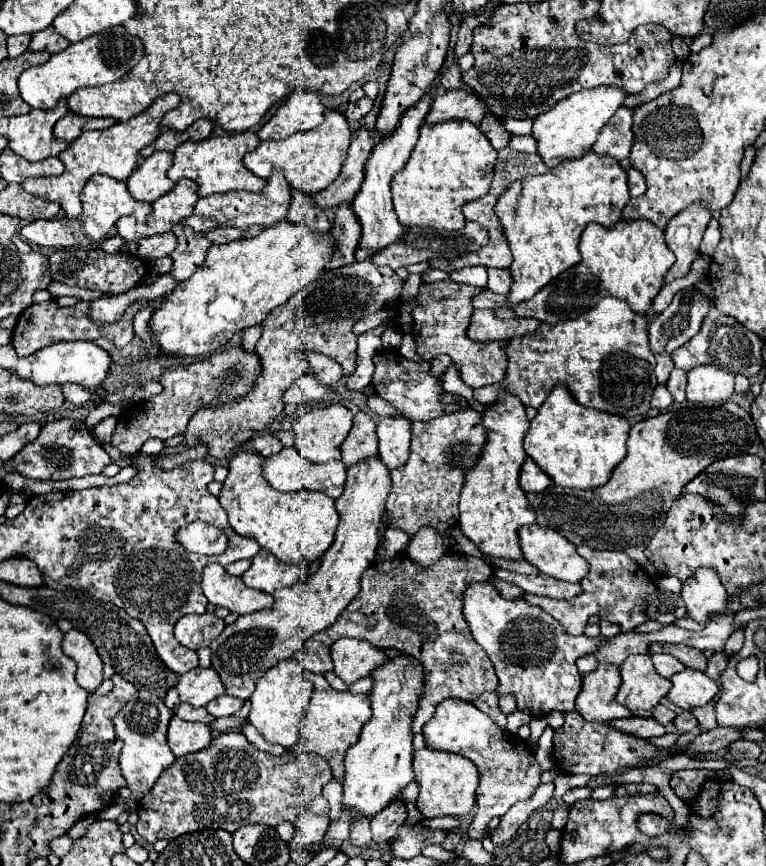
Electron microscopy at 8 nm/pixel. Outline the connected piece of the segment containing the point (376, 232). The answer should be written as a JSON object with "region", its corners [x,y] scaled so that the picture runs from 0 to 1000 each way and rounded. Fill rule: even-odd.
{"region":[[[554,111],[543,120],[538,120],[522,134],[520,145],[512,152],[507,152],[504,157],[499,157],[499,162],[486,173],[486,182],[480,185],[480,192],[478,192],[478,206],[473,210],[470,222],[465,224],[465,229],[460,233],[460,240],[465,242],[470,256],[473,256],[473,275],[470,275],[470,284],[465,286],[465,300],[467,303],[483,300],[491,291],[496,291],[496,286],[504,286],[509,282],[522,279],[525,273],[527,273],[527,268],[530,268],[527,261],[522,261],[522,256],[520,256],[520,252],[517,252],[517,247],[512,242],[509,208],[512,208],[512,201],[517,201],[517,196],[525,196],[527,194],[527,187],[533,185],[533,178],[543,169],[548,145],[554,141],[556,132],[564,125],[564,118],[567,118],[564,111]]]}

